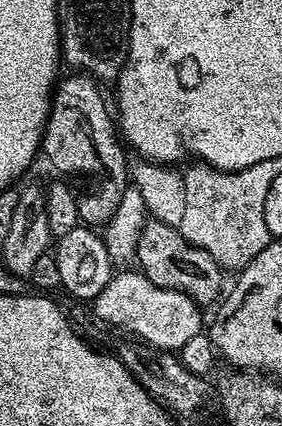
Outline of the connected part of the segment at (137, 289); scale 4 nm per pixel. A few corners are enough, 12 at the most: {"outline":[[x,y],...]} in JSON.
{"outline":[[116,273],[93,300],[103,322],[159,352],[204,329],[185,292]]}

